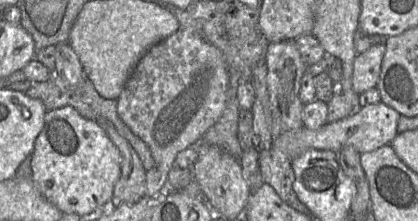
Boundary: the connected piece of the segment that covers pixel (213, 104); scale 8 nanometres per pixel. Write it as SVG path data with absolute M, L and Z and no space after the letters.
M181 28L153 45L140 59L117 99L117 113L131 131L149 147L153 167L146 171L146 196L154 196L167 189L170 169L179 152L198 144L206 131L221 117L229 86L227 62L222 52L191 28Z

